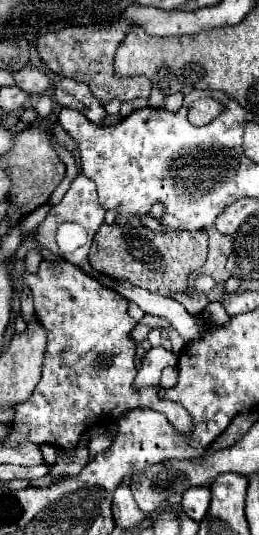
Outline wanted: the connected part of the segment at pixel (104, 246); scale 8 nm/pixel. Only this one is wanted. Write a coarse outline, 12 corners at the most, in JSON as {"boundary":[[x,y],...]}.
{"boundary":[[103,223],[93,269],[171,297],[207,259],[205,231]]}

